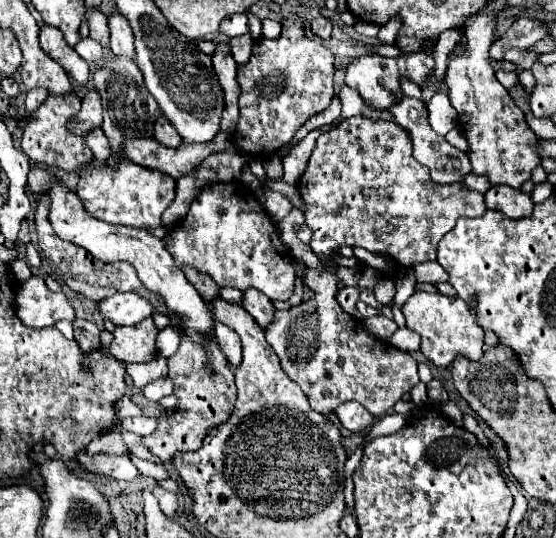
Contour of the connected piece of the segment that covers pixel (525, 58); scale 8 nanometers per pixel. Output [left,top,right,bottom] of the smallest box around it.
[505,50,537,70]

